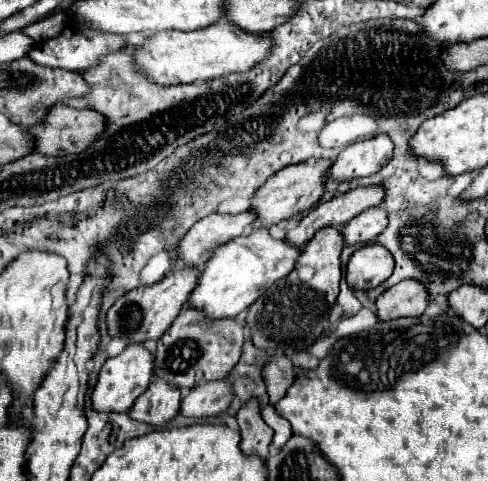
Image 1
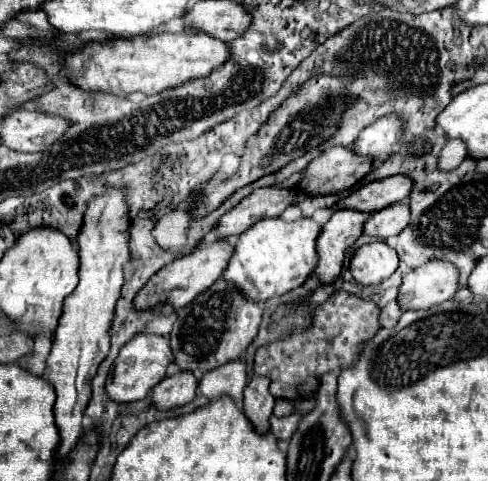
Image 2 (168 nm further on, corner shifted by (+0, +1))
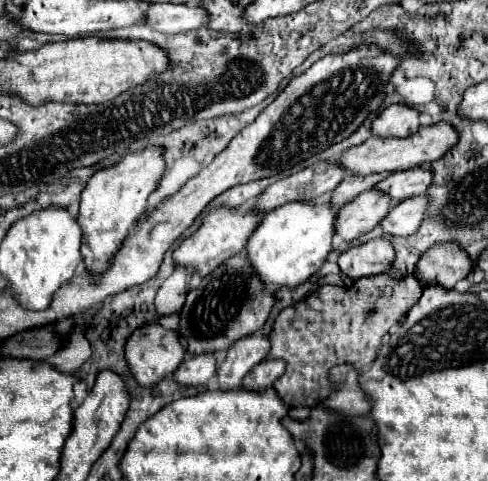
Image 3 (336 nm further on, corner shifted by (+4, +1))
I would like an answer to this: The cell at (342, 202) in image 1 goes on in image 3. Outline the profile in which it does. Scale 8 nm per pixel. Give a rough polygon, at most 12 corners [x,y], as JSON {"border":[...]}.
{"border":[[415,169],[391,173],[373,189],[393,201],[423,195],[431,171]]}

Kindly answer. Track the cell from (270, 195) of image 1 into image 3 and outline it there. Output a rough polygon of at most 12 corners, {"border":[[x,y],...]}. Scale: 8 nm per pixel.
{"border":[[447,123],[403,139],[371,137],[339,165],[353,175],[395,173],[441,159],[457,143]]}

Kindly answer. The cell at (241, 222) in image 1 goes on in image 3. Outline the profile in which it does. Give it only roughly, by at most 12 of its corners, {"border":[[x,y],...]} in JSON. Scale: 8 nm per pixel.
{"border":[[317,163],[269,185],[251,209],[326,203],[347,171]]}

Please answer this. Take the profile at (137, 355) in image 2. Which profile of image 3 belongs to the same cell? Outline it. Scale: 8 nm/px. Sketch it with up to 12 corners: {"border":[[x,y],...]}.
{"border":[[157,323],[127,339],[125,361],[141,387],[171,377],[185,349]]}

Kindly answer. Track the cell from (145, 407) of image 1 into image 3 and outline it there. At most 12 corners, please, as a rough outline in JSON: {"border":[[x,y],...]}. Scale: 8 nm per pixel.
{"border":[[185,357],[173,381],[199,387],[213,377],[217,359]]}

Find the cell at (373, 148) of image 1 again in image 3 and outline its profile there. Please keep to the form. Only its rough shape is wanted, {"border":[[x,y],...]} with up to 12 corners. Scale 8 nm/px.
{"border":[[391,105],[371,123],[377,137],[407,137],[419,127],[419,111]]}

